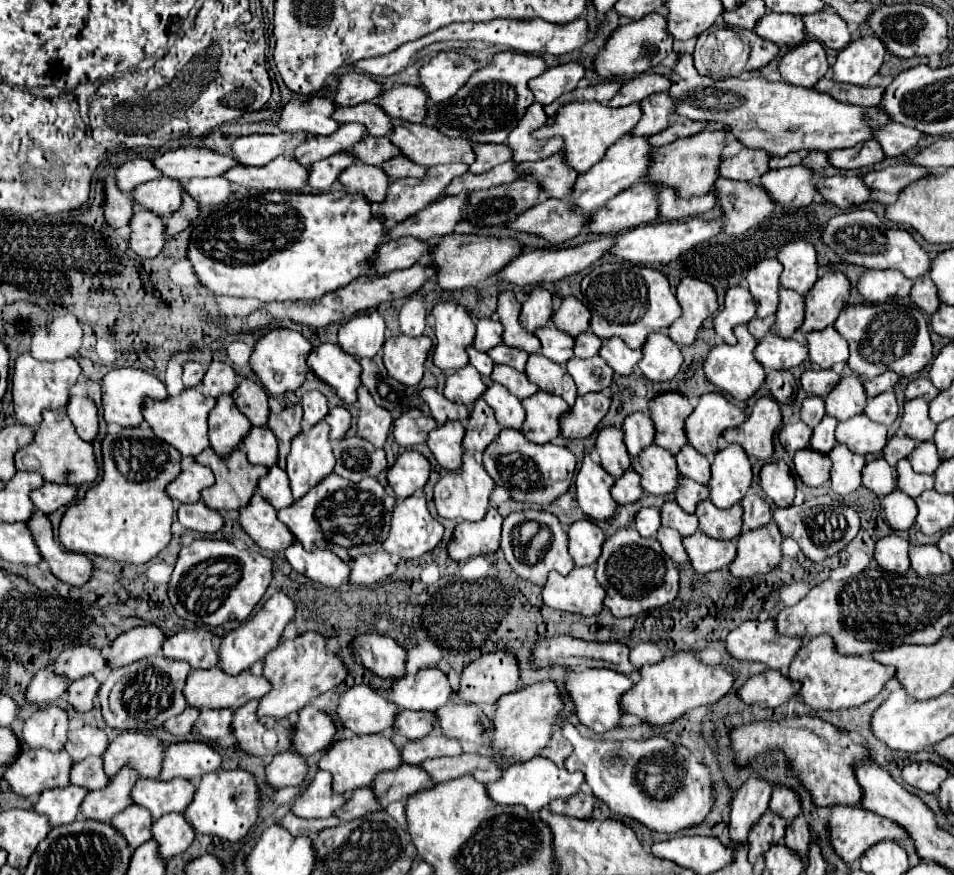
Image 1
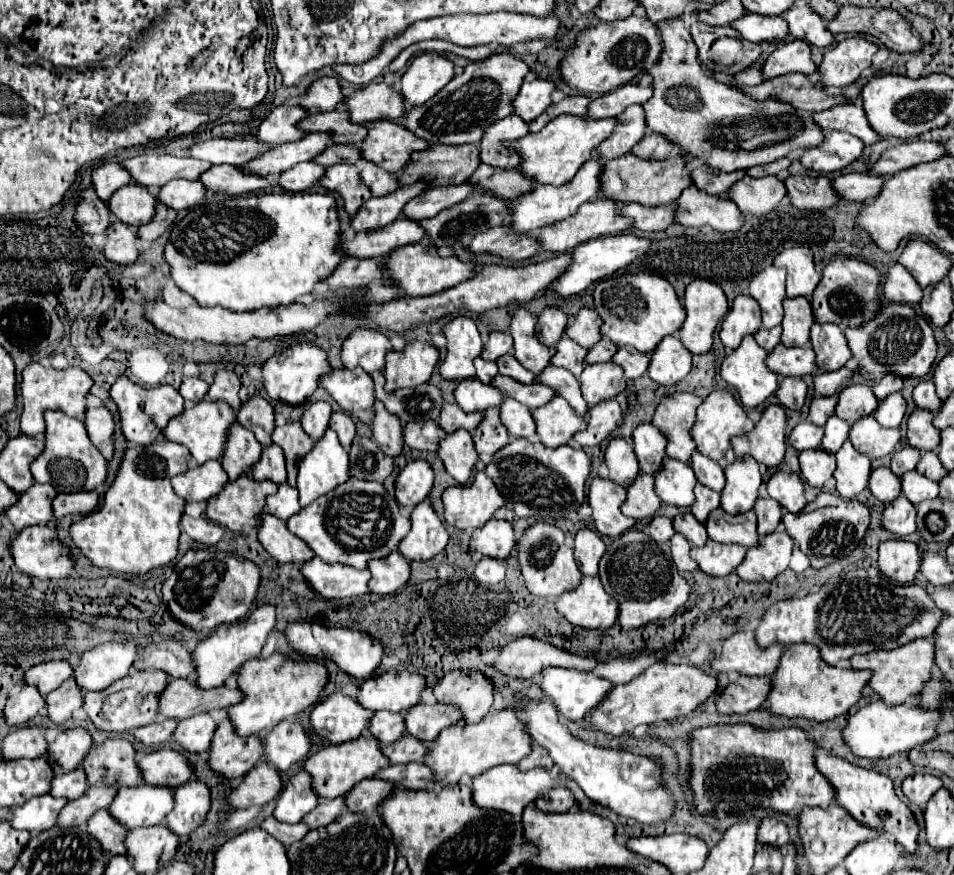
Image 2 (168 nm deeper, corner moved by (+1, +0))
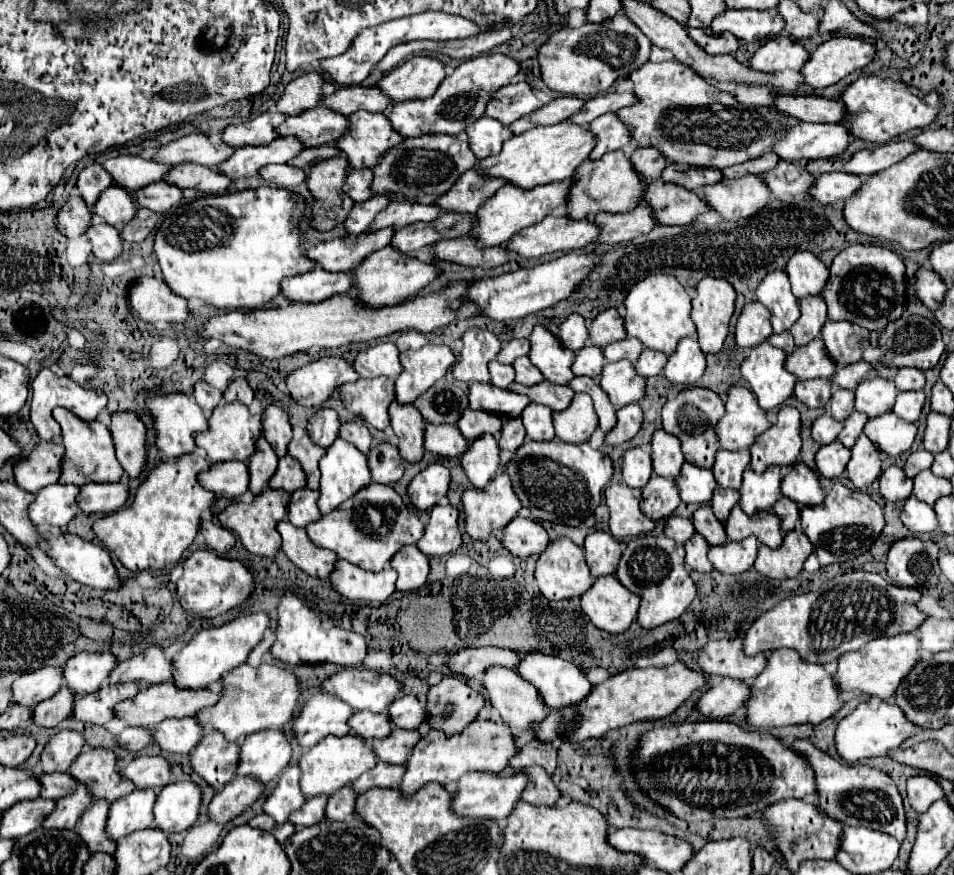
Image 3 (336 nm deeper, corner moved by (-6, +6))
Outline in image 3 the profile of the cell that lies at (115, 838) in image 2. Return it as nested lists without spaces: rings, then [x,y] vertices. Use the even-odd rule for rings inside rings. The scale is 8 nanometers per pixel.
[[[98,801],[98,805],[92,805],[90,809],[86,809],[82,813],[82,817],[74,829],[78,833],[78,837],[86,843],[90,853],[98,853],[98,851],[114,853],[114,849],[116,849],[116,843],[110,841],[104,831],[108,807],[110,805],[102,805],[102,801]]]

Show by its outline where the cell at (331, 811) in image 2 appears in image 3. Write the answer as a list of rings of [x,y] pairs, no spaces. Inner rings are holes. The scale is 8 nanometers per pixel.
[[[312,797],[306,799],[306,803],[302,805],[302,809],[290,813],[290,823],[296,827],[304,827],[304,825],[316,825],[318,821],[322,821],[322,805],[326,805],[326,797]]]

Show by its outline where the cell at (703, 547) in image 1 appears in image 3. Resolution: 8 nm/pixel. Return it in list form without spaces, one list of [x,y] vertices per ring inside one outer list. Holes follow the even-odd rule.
[[[748,537],[744,541],[736,541],[736,543],[728,541],[728,545],[710,547],[708,559],[716,571],[736,575],[754,567],[756,553],[758,553],[758,539]]]

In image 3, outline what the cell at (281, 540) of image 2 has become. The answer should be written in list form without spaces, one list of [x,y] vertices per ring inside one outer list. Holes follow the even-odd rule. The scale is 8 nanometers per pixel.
[[[282,521],[278,523],[278,533],[282,535],[282,551],[296,567],[318,579],[328,579],[332,575],[338,555],[330,553],[328,549],[318,549],[308,539],[306,529],[298,529],[288,521]]]

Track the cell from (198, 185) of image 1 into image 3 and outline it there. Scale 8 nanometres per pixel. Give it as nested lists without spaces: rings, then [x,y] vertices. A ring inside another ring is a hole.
[[[156,181],[134,193],[134,203],[154,213],[164,213],[172,209],[172,205],[180,203],[180,199],[182,199],[182,191],[174,185],[166,185],[164,181]]]

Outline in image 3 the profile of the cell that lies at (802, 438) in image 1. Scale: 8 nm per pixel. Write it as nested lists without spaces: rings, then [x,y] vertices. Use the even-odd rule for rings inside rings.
[[[824,413],[822,417],[818,417],[812,425],[812,437],[814,441],[818,441],[820,445],[828,445],[832,441],[838,439],[838,433],[842,431],[844,423],[836,421],[830,413]]]

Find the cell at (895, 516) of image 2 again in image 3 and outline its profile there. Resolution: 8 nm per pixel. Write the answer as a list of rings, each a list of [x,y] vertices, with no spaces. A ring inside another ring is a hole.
[[[914,495],[904,503],[902,509],[902,523],[912,533],[934,533],[938,529],[938,517],[934,509],[922,501],[918,501]]]

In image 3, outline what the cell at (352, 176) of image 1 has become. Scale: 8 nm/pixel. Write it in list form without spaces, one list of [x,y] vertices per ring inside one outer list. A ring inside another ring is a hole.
[[[340,155],[312,165],[306,175],[306,185],[314,197],[312,227],[316,231],[330,231],[332,227],[344,223],[352,209],[350,197],[342,193],[346,167],[346,157]]]

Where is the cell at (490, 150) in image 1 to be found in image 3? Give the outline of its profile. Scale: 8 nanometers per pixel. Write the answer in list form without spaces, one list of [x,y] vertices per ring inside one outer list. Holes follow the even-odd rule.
[[[420,135],[420,137],[406,137],[402,143],[398,143],[396,147],[388,149],[380,163],[374,167],[374,179],[372,179],[372,193],[374,195],[394,195],[412,203],[434,203],[438,197],[442,197],[442,193],[446,193],[446,189],[450,189],[450,185],[454,185],[454,181],[468,169],[474,167],[474,153],[470,153],[470,145],[466,141],[464,135]]]

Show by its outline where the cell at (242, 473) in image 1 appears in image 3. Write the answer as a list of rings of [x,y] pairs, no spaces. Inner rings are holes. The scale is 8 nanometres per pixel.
[[[266,489],[262,495],[254,497],[252,503],[244,503],[244,501],[234,501],[232,505],[228,505],[220,515],[220,523],[222,527],[226,527],[228,531],[236,533],[242,541],[242,545],[254,553],[254,555],[262,555],[262,557],[274,557],[280,551],[282,539],[280,533],[276,531],[276,525],[280,521],[286,519],[286,507],[290,503],[290,495],[288,493],[274,493],[272,489]]]

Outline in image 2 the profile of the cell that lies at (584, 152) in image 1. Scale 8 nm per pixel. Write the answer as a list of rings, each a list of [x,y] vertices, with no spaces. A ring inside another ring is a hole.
[[[559,115],[557,119],[551,119],[539,133],[527,133],[525,137],[509,143],[519,151],[521,155],[521,171],[539,181],[549,185],[563,185],[569,183],[575,177],[575,171],[593,157],[595,149],[615,131],[619,125],[617,117],[611,119],[583,119],[577,115]]]

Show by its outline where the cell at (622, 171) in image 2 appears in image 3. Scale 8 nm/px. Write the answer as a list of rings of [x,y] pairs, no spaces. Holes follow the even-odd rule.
[[[610,151],[602,155],[598,161],[582,161],[582,165],[574,173],[574,183],[566,201],[566,215],[570,219],[586,219],[594,213],[626,213],[634,209],[634,201],[638,201],[638,193],[642,179],[630,169],[630,159],[622,151]]]

